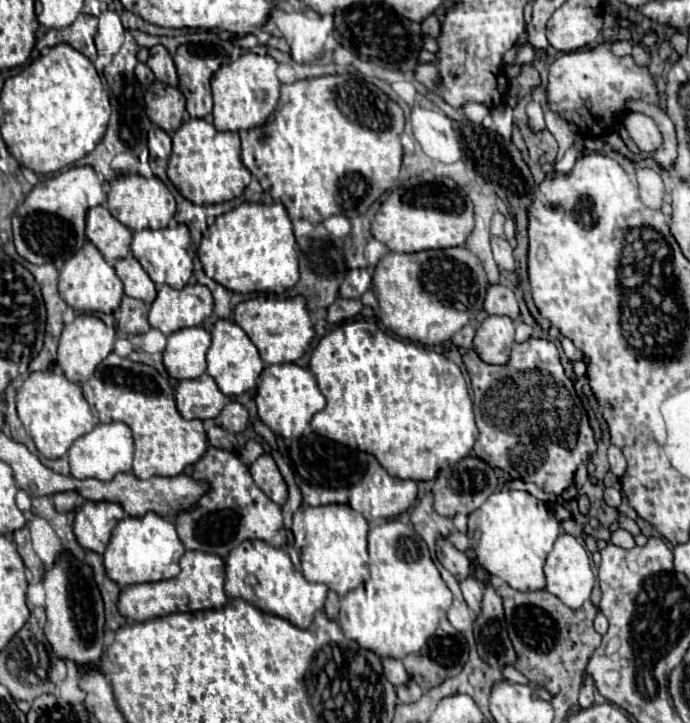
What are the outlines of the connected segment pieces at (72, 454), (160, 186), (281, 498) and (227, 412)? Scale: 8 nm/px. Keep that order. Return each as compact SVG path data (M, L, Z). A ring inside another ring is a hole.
M100 423L88 435L76 439L76 443L72 443L68 451L70 473L76 479L94 477L100 481L110 481L116 473L128 473L132 469L132 457L134 457L134 439L126 423Z
M122 173L110 181L106 207L122 225L130 227L132 231L142 231L142 229L164 229L168 221L174 217L176 201L168 191L168 187L158 177L146 179L142 175Z
M264 453L260 455L252 465L250 465L250 475L254 477L254 483L276 503L276 505L284 505L286 497L288 497L288 487L284 477L280 475L272 455Z
M232 401L232 403L228 403L228 405L222 409L222 413L216 417L216 423L218 423L220 427L224 427L226 431L230 431L230 433L236 435L236 433L240 433L240 431L246 429L248 411L246 411L240 403Z

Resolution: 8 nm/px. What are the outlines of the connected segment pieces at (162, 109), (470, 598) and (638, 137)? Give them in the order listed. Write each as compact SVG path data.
M154 81L144 95L144 103L150 121L166 133L172 135L182 125L186 99L178 87L168 87L160 81Z
M468 577L468 579L460 581L460 589L462 589L462 593L464 593L464 599L466 599L468 607L470 607L474 613L476 613L476 611L480 611L480 599L482 599L484 587L482 587L482 585L478 585L478 581L476 581L476 579Z
M630 113L626 115L624 125L642 153L654 153L662 145L660 129L650 117L642 113Z

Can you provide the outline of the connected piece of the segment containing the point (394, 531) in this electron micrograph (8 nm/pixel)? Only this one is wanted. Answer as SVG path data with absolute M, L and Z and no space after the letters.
M386 521L372 527L368 531L368 553L370 579L342 597L340 629L348 639L374 651L378 657L404 659L410 653L418 653L435 635L440 617L452 605L452 593L430 559L424 539L412 525Z

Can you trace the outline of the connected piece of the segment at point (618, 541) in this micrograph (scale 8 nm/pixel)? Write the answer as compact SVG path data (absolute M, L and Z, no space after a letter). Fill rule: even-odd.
M624 529L614 531L610 541L612 541L614 545L618 545L618 547L624 547L624 549L632 549L632 547L636 545L636 543L634 543L634 537L632 537L628 531L624 531Z

